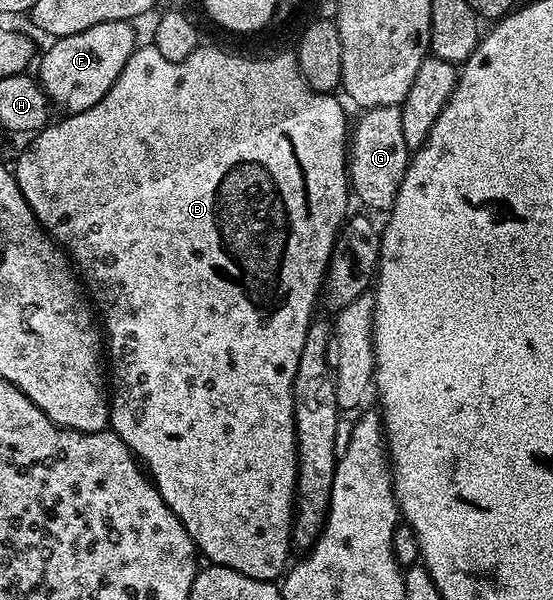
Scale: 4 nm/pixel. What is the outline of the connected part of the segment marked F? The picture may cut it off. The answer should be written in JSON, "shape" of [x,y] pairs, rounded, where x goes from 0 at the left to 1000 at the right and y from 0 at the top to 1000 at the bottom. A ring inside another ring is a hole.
{"shape":[[[233,33],[181,37],[181,43],[159,43],[159,50],[145,50],[145,57],[103,62],[78,93],[74,88],[65,107],[65,132],[92,170],[119,173],[121,188],[150,187],[174,177],[174,170],[203,150],[203,137],[217,130],[224,103],[231,103],[242,82],[251,78],[242,45]]]}

